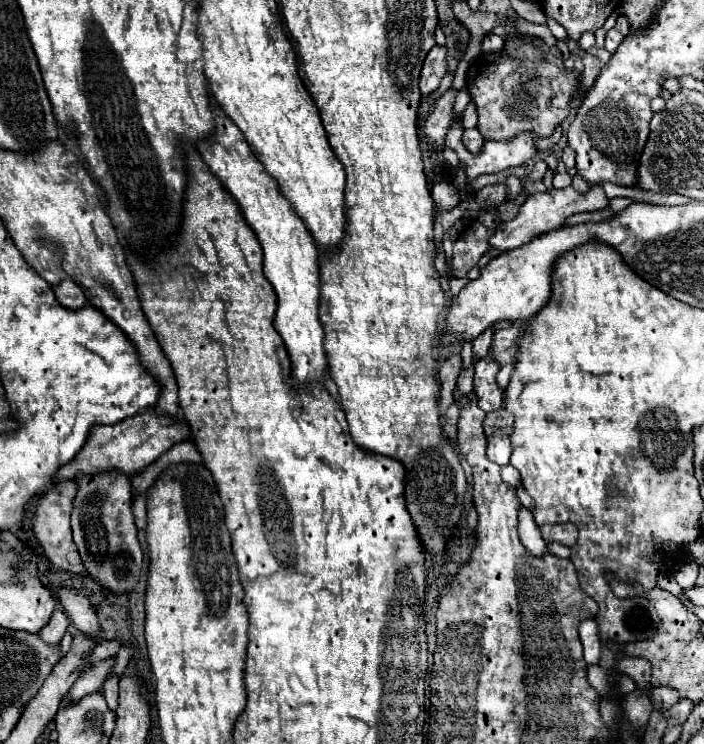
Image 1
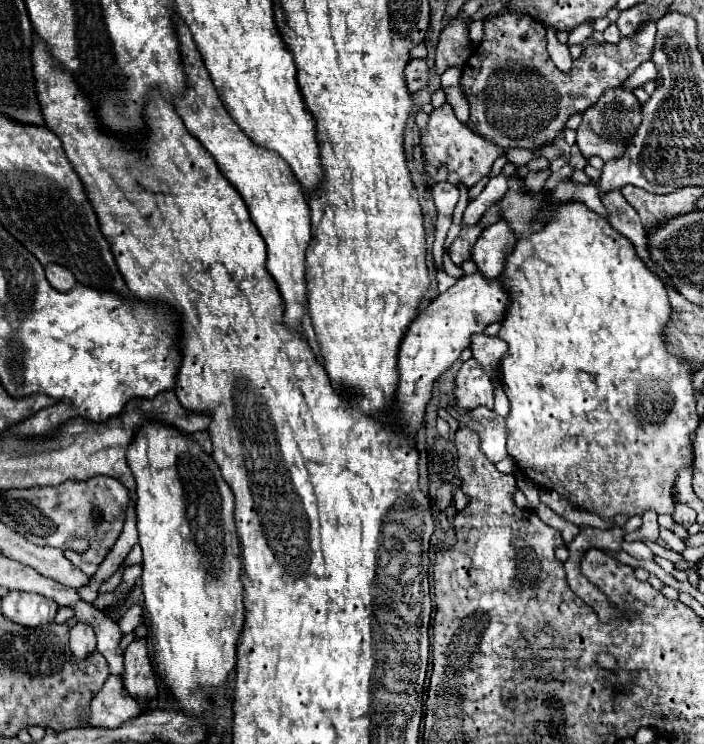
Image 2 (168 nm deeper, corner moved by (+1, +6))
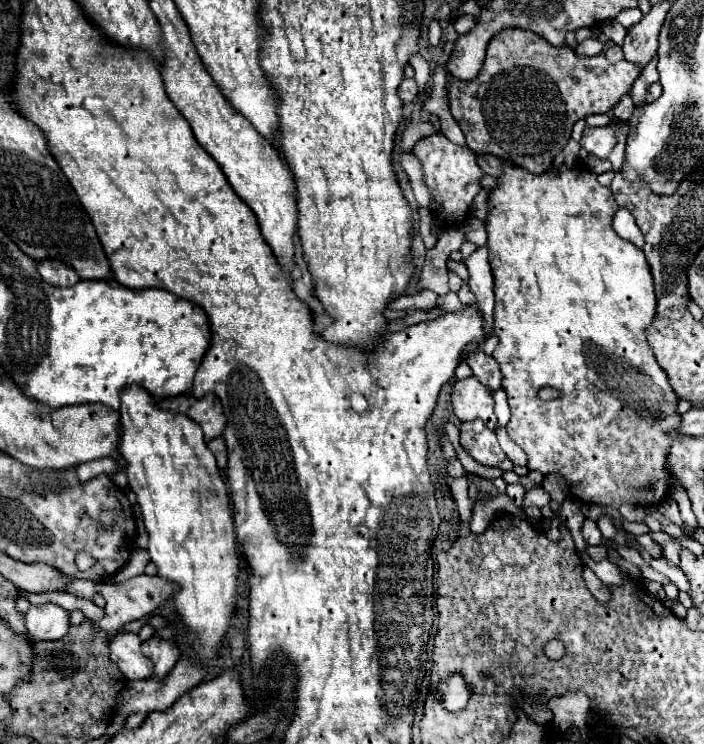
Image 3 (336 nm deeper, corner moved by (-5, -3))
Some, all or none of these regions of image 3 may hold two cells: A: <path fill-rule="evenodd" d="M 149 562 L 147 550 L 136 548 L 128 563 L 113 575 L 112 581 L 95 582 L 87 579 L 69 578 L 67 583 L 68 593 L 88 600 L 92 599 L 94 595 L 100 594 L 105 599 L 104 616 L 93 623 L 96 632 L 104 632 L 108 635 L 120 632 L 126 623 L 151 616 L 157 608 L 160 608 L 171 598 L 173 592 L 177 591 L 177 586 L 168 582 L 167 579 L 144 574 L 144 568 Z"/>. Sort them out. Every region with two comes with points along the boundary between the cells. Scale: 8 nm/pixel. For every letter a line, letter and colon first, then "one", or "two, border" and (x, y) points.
A: two, border (143, 574), (140, 573), (119, 582), (112, 581)

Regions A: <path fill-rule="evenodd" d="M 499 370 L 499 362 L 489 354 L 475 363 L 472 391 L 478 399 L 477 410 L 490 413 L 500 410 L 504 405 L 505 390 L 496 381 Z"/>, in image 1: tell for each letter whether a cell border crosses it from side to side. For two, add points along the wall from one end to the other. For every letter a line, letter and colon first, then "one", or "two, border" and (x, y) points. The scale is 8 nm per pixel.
A: one

